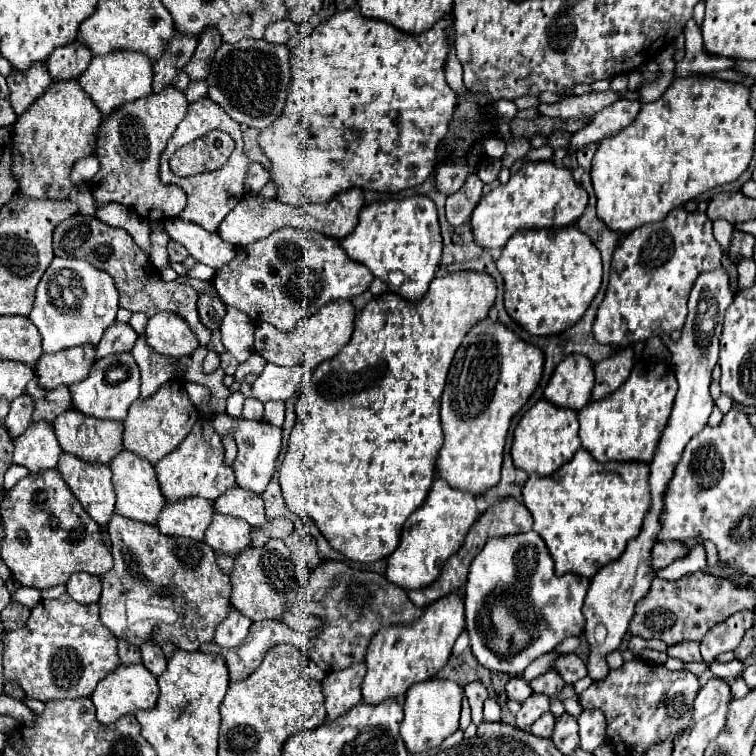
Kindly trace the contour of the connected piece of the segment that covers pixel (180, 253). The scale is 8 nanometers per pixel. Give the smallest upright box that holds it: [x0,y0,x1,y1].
[168,240,188,262]

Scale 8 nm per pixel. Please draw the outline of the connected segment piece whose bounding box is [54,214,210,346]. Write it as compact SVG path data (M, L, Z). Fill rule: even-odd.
M74 214L72 218L58 224L58 228L54 230L54 254L66 256L66 258L90 260L96 268L108 272L114 278L116 288L120 292L122 308L130 312L144 312L148 316L154 316L162 310L176 312L188 322L188 326L198 336L202 346L210 342L210 330L204 328L204 324L200 322L198 310L196 310L198 292L192 286L186 286L180 282L172 282L172 284L164 282L160 278L160 272L156 272L156 268L152 266L148 254L134 242L134 238L126 230L112 228L94 216ZM154 280L158 280L158 292L154 288Z

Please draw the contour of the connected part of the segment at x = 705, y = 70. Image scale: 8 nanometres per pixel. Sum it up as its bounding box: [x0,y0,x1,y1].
[676,20,736,76]

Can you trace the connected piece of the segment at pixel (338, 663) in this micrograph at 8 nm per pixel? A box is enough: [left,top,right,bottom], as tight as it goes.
[282,560,420,672]

